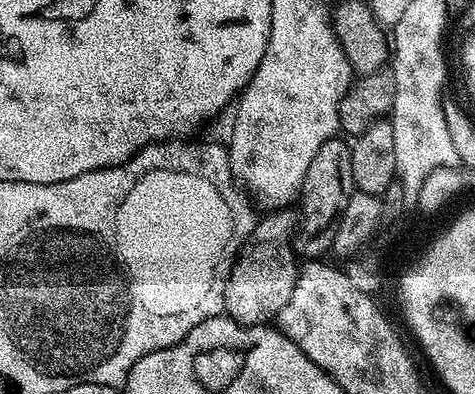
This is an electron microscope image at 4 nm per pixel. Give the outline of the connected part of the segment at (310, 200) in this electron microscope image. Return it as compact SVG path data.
M335 138L324 142L324 146L320 146L320 150L316 150L316 158L312 158L311 164L308 166L308 174L304 174L304 182L300 189L300 204L302 200L302 212L300 208L300 215L296 220L296 231L292 237L294 251L299 257L306 256L305 258L322 258L325 257L325 252L329 253L334 247L334 230L336 227L336 218L341 217L342 211L346 209L346 197L348 195L348 186L353 185L354 179L352 178L352 158L350 157L350 144L345 139Z

